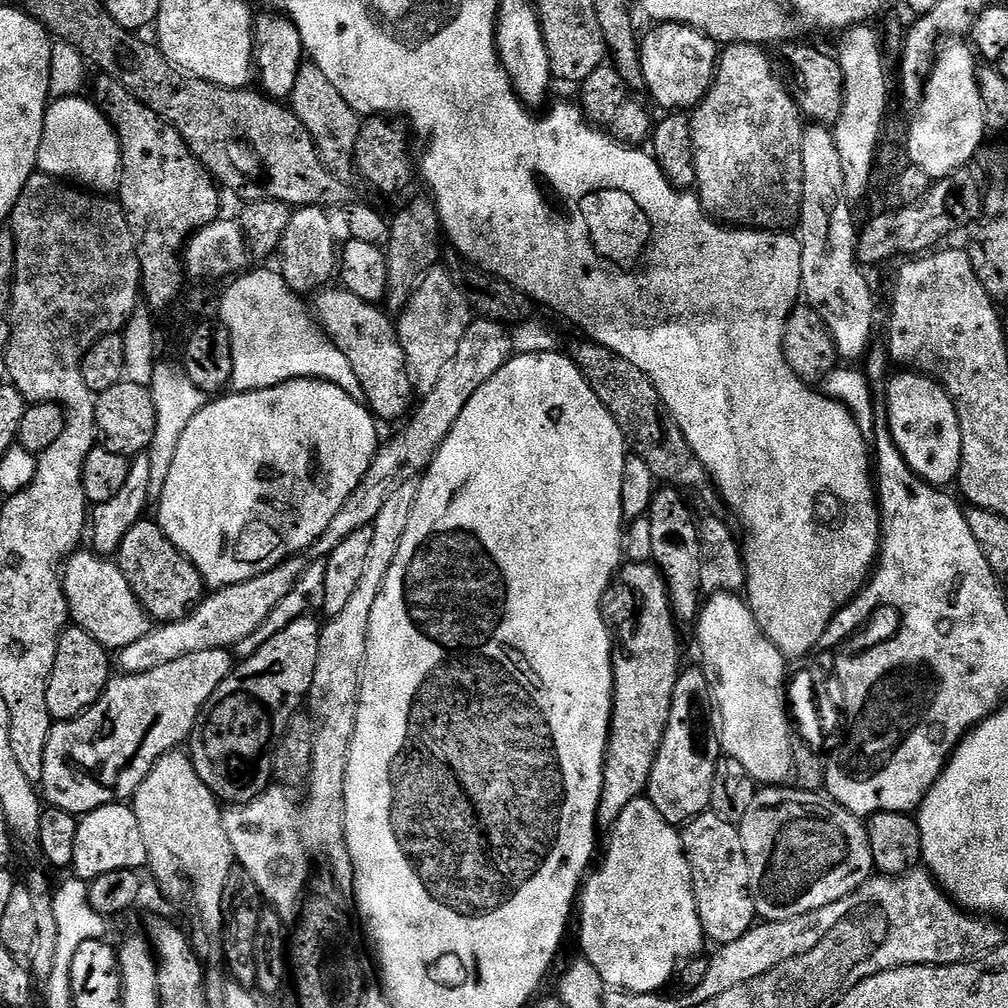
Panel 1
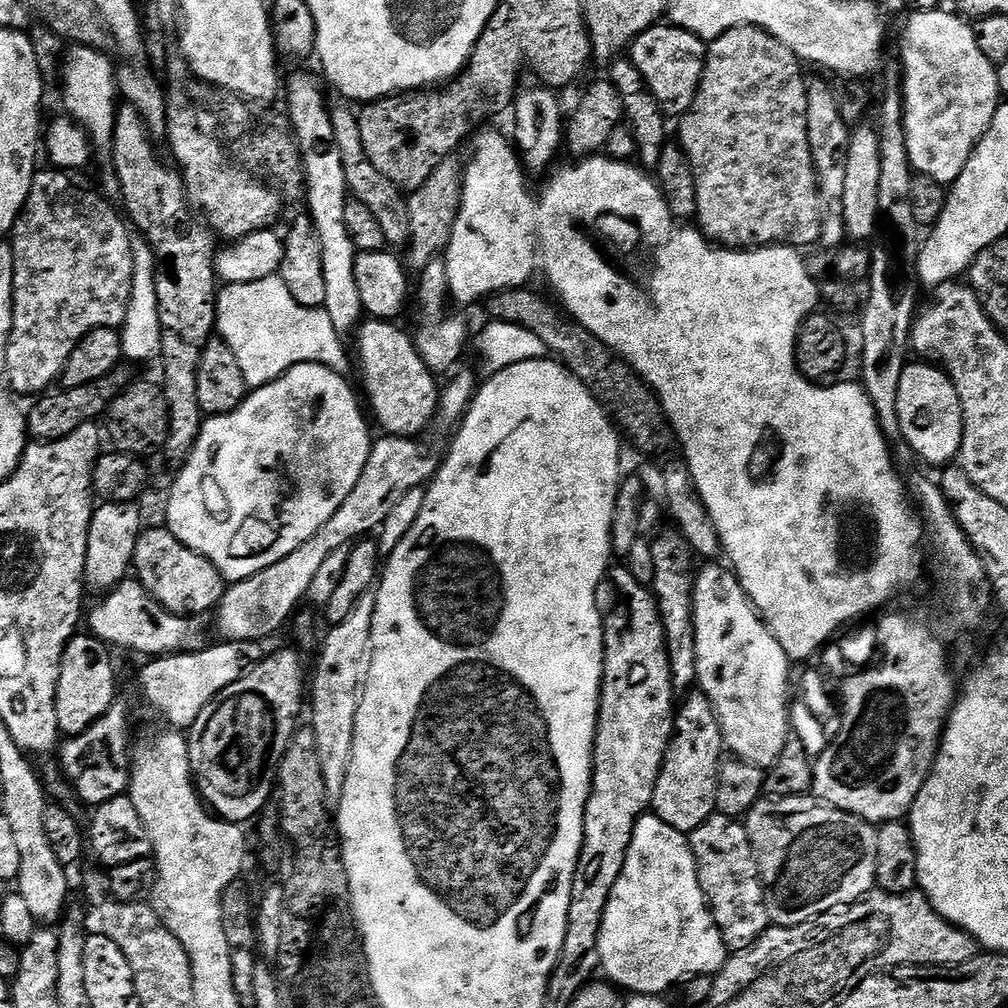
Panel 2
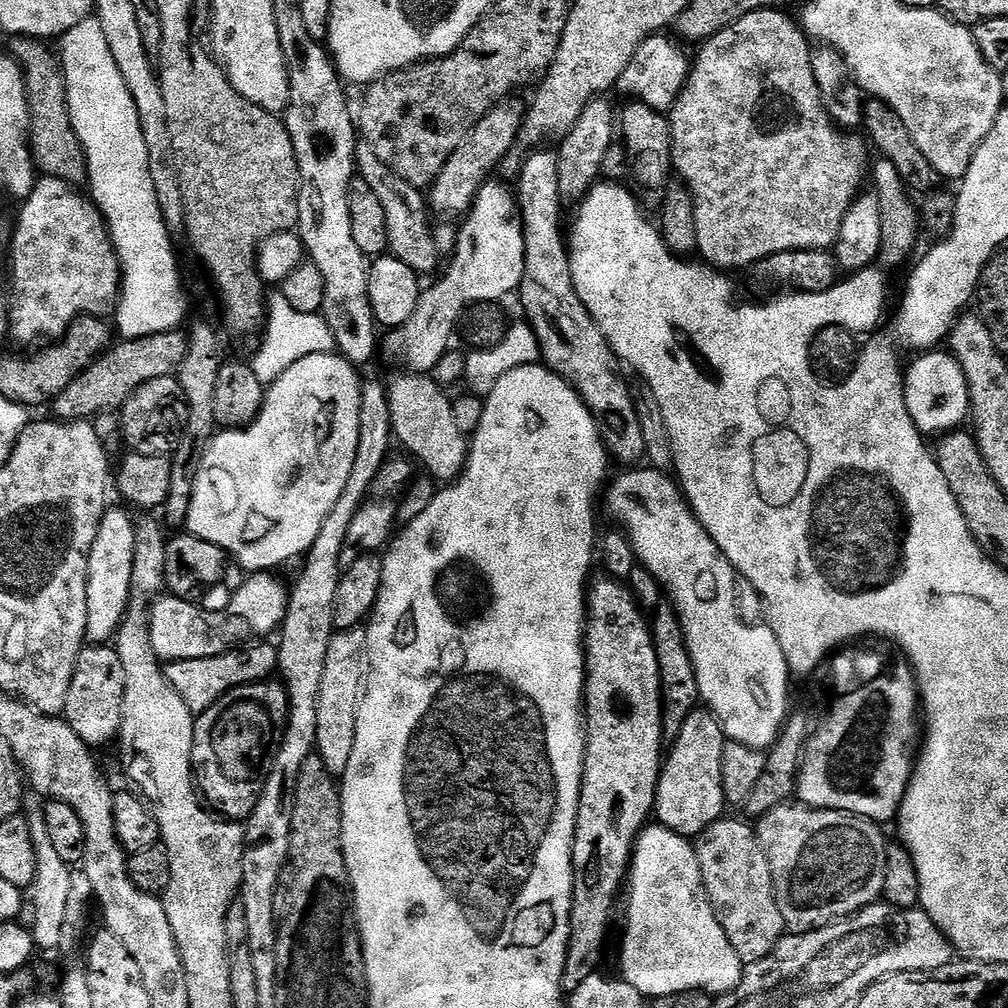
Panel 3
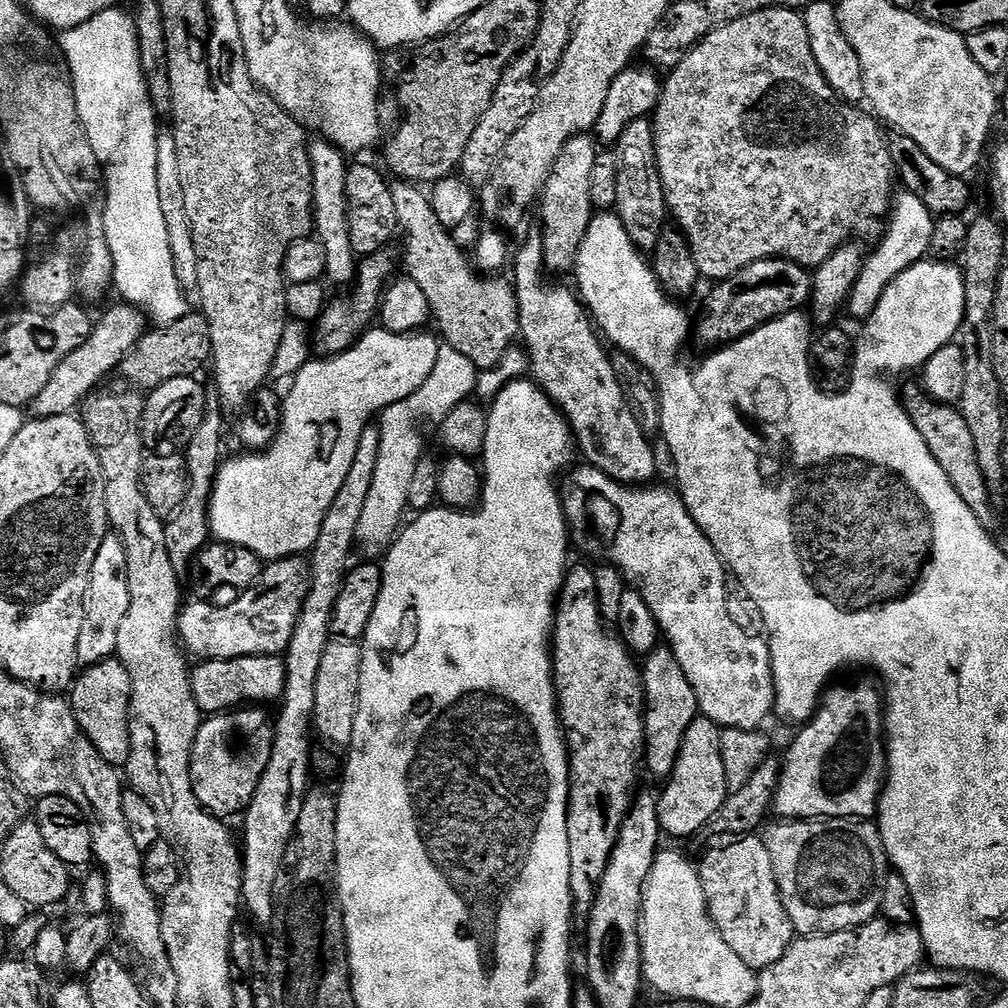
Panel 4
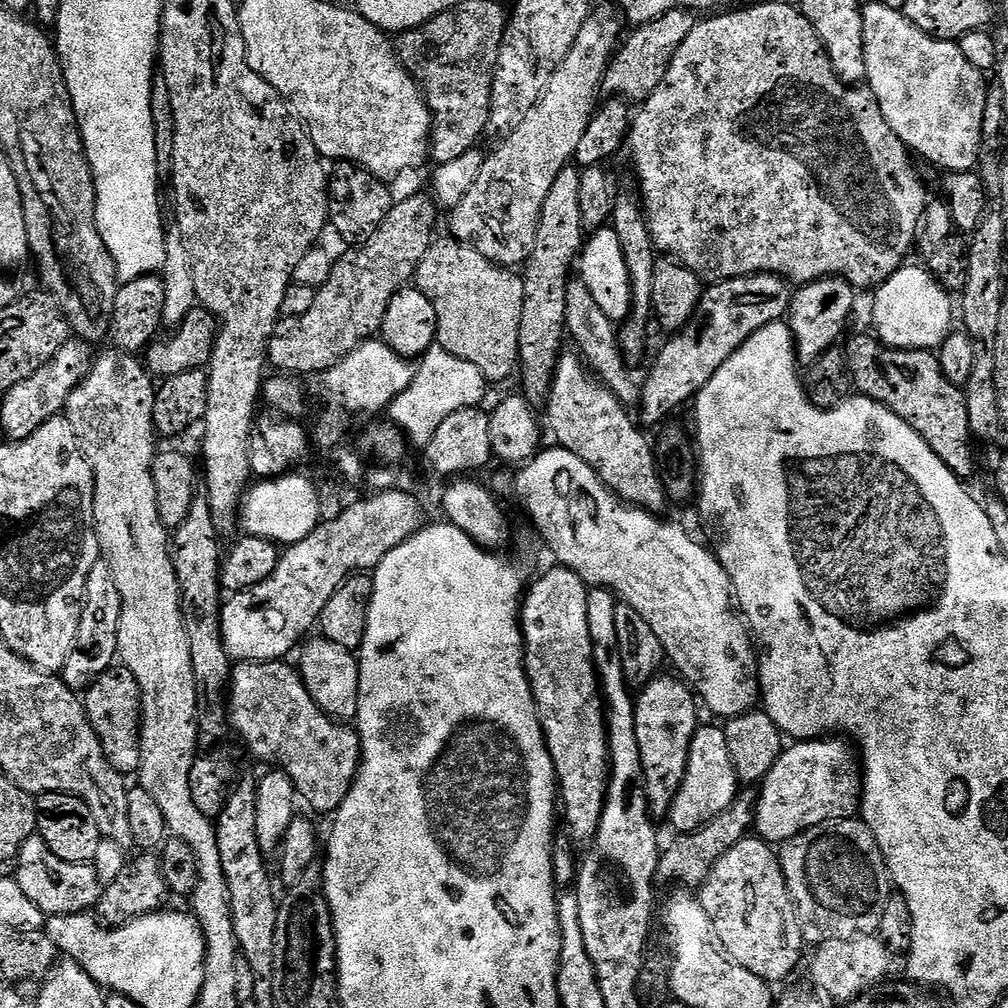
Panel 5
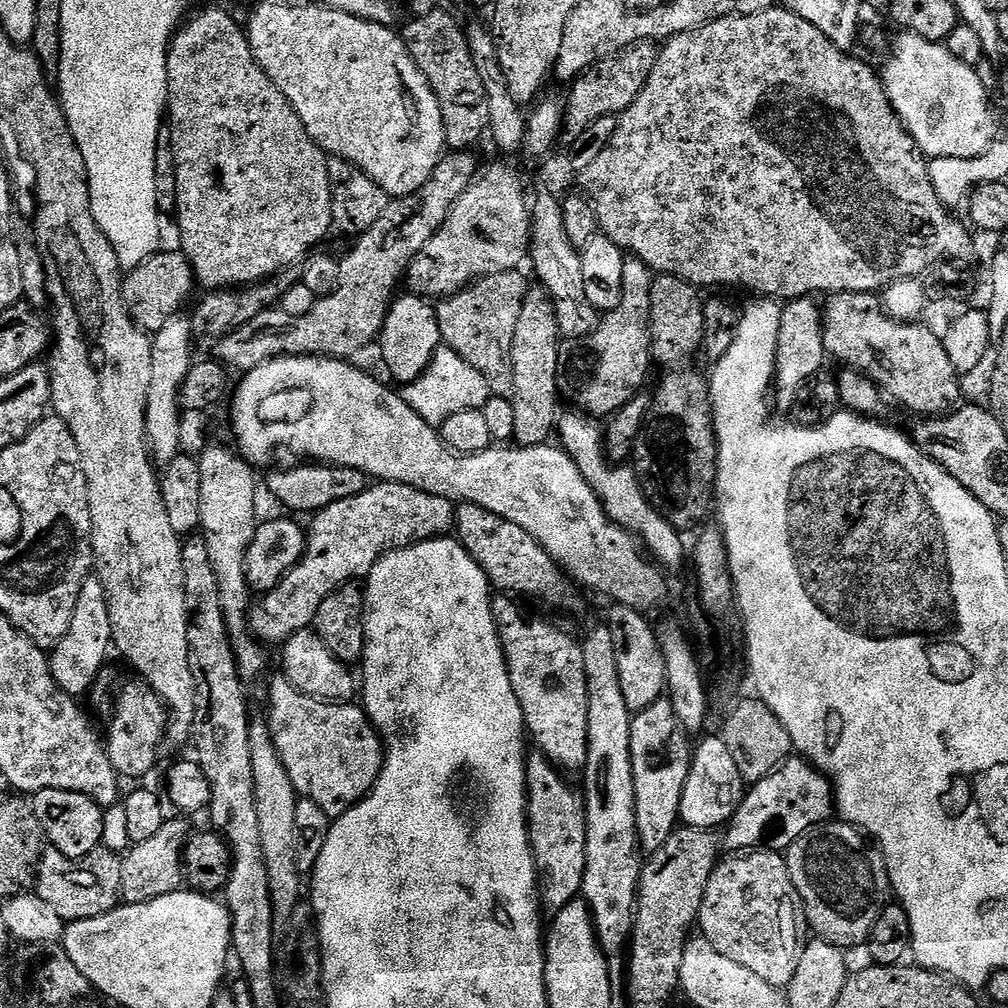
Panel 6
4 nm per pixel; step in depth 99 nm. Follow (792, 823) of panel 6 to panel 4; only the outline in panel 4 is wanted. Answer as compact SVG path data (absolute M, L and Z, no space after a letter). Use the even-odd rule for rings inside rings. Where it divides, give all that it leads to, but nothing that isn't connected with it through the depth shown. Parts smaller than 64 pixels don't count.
M864 684L861 688L829 687L825 691L814 719L803 725L792 740L788 753L783 753L780 782L776 791L774 812L785 820L868 820L877 815L880 794L888 775L888 753L882 692L879 687Z

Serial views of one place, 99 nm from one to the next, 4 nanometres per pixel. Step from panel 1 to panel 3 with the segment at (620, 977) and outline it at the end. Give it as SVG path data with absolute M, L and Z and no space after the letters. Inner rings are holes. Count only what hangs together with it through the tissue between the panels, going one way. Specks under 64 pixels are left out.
M648 826L641 831L636 838L636 847L632 853L632 862L630 871L626 877L626 896L628 892L628 905L624 908L624 937L620 940L620 972L619 975L626 981L630 982L630 986L634 986L634 990L638 990L646 998L655 998L658 996L669 996L670 994L678 994L679 992L707 992L709 997L719 998L725 996L728 992L734 991L738 986L738 982L744 976L746 967L739 954L734 950L734 946L730 946L730 938L726 938L726 930L722 930L722 926L718 922L718 918L714 914L712 904L708 900L708 893L704 890L702 882L702 870L698 866L698 858L693 841L686 836L679 836L678 833L670 831L669 828L663 826Z

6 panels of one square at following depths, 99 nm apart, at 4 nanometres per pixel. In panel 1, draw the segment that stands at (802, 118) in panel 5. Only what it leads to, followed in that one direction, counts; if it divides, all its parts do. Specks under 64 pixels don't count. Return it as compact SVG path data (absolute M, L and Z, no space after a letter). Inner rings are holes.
M729 44L719 53L716 76L706 98L691 113L695 191L713 220L737 228L778 232L797 223L802 198L802 134L806 124L785 81L776 77L759 44Z

